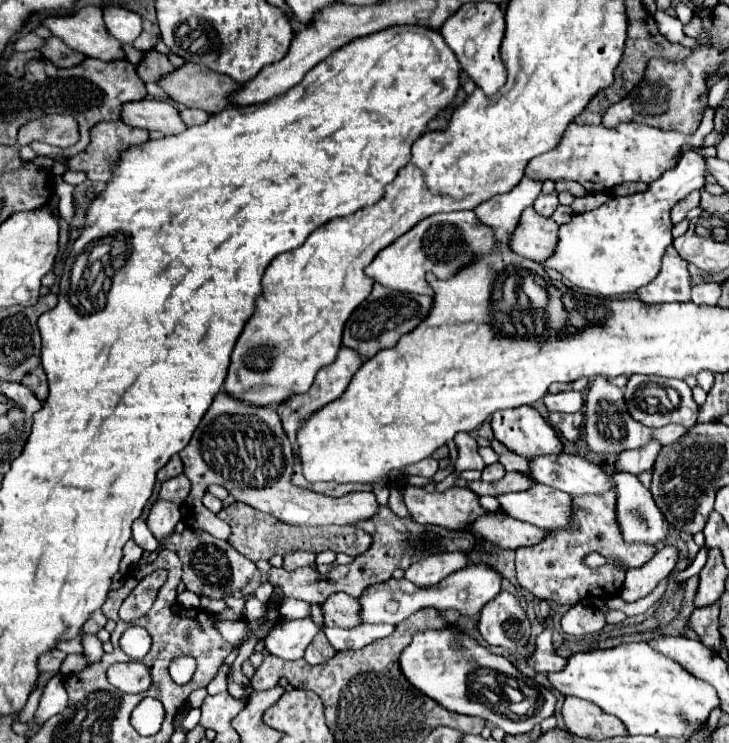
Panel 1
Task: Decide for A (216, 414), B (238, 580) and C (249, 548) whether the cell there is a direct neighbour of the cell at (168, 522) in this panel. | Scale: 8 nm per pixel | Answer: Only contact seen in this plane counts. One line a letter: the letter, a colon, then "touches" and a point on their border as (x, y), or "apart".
A: touches (181, 513)
B: touches (168, 535)
C: apart

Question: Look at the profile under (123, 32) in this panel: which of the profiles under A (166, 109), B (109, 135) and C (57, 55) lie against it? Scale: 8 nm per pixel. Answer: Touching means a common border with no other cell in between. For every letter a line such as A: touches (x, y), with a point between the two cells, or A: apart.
A: apart
B: apart
C: apart

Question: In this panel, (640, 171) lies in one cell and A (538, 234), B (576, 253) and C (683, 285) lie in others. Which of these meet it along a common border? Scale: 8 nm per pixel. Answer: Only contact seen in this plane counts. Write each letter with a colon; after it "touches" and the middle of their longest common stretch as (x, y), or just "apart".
A: apart
B: touches (663, 174)
C: apart

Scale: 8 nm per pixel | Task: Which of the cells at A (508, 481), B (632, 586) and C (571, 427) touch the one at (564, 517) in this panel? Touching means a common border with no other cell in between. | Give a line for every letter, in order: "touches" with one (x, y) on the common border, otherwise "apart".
A: touches (516, 491)
B: apart
C: apart

